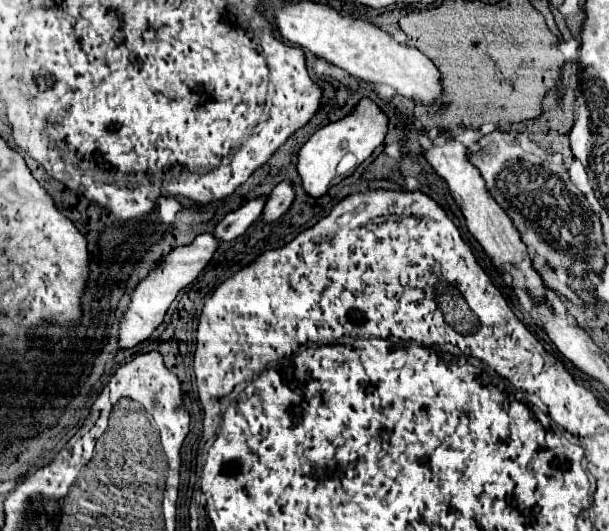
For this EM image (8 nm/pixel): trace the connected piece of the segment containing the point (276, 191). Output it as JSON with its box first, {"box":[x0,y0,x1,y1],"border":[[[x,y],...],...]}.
{"box":[262,179,294,223],"border":[[[284,179],[282,183],[278,183],[272,189],[272,193],[268,197],[268,203],[264,207],[262,221],[272,223],[272,221],[280,219],[288,211],[288,207],[290,207],[292,201],[294,201],[294,183],[290,179]]]}

